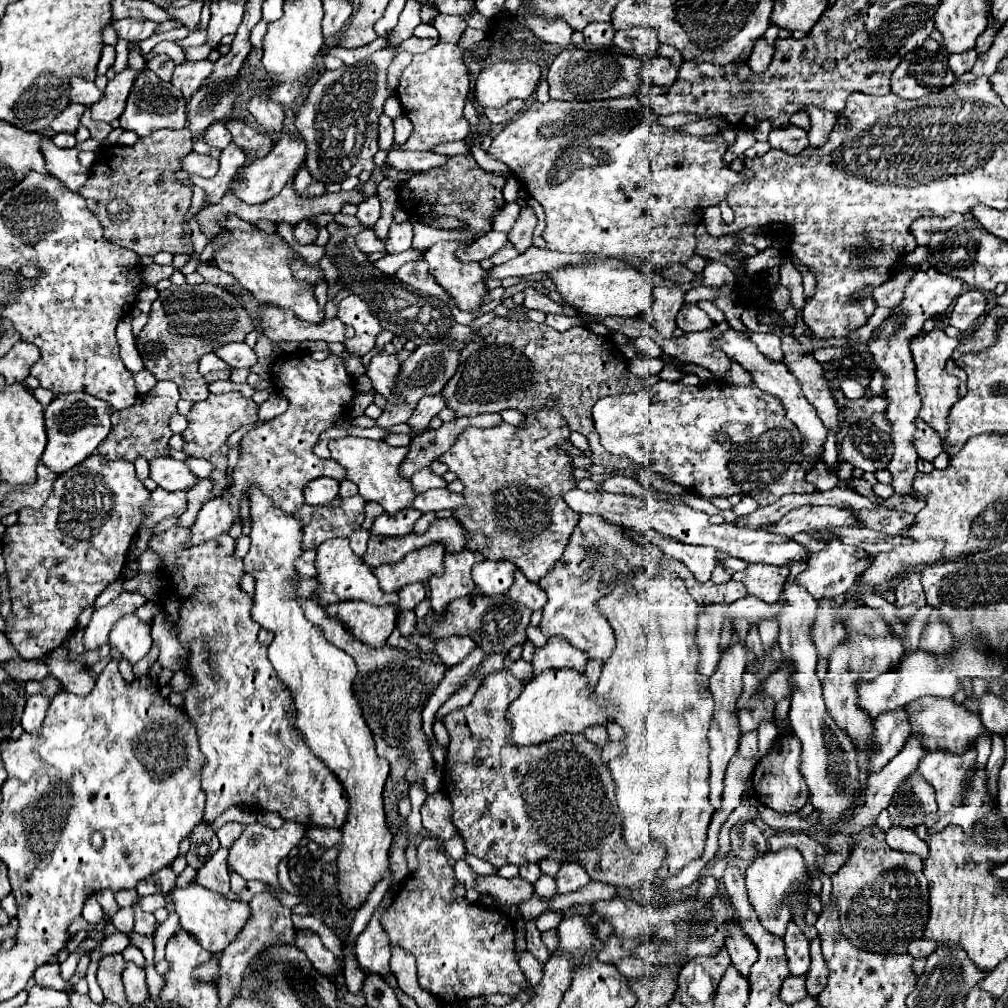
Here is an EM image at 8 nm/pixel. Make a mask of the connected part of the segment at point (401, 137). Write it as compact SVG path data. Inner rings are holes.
M405 114L395 118L395 142L397 144L405 144L411 130L413 130L413 126L411 126L411 122L409 122L409 118Z

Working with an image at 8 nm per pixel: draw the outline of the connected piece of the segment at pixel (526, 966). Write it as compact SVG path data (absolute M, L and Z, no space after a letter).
M527 950L522 953L520 958L519 966L521 970L523 970L523 973L529 982L527 989L532 989L541 981L544 966L538 962Z

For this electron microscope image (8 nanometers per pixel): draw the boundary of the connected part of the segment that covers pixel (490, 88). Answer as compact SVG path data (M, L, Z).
M499 60L483 68L475 84L475 100L485 108L497 108L513 98L527 100L541 78L541 66L533 60Z

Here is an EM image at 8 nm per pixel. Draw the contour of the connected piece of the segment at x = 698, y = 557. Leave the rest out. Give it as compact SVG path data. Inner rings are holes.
M657 532L649 534L649 536L637 536L637 542L641 540L641 544L657 544L667 556L683 562L693 576L699 582L707 582L711 578L711 572L715 568L715 548L709 546L691 546L691 544L681 544L677 540L669 540Z

